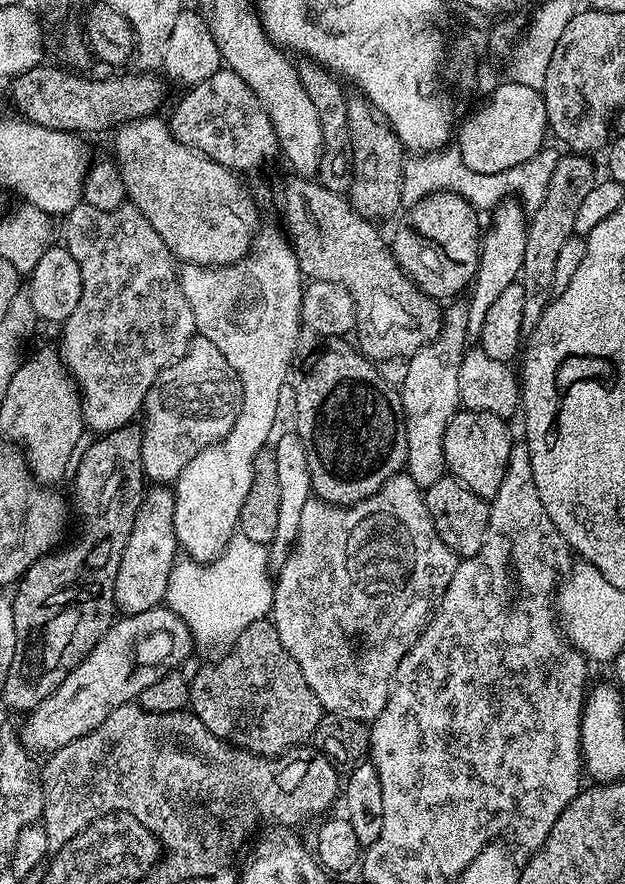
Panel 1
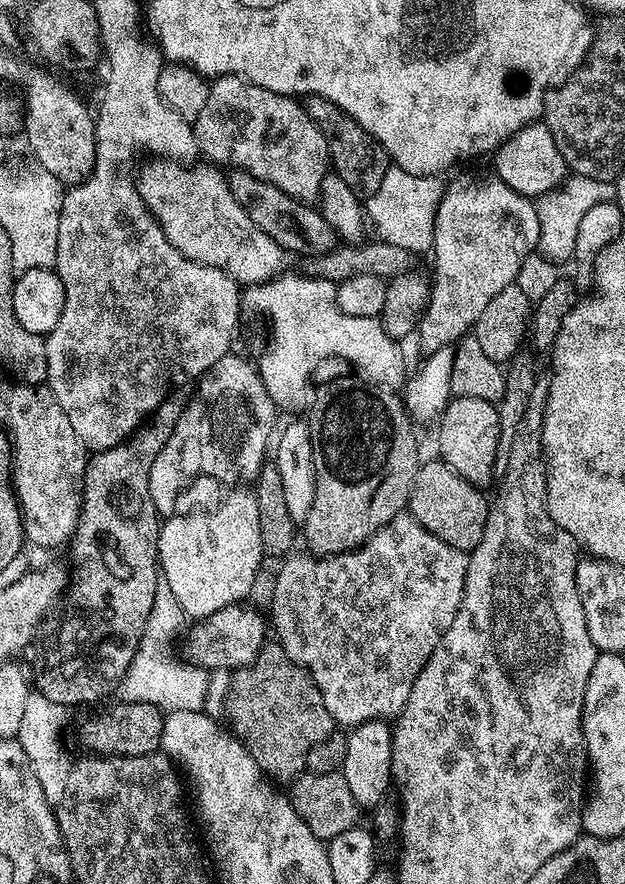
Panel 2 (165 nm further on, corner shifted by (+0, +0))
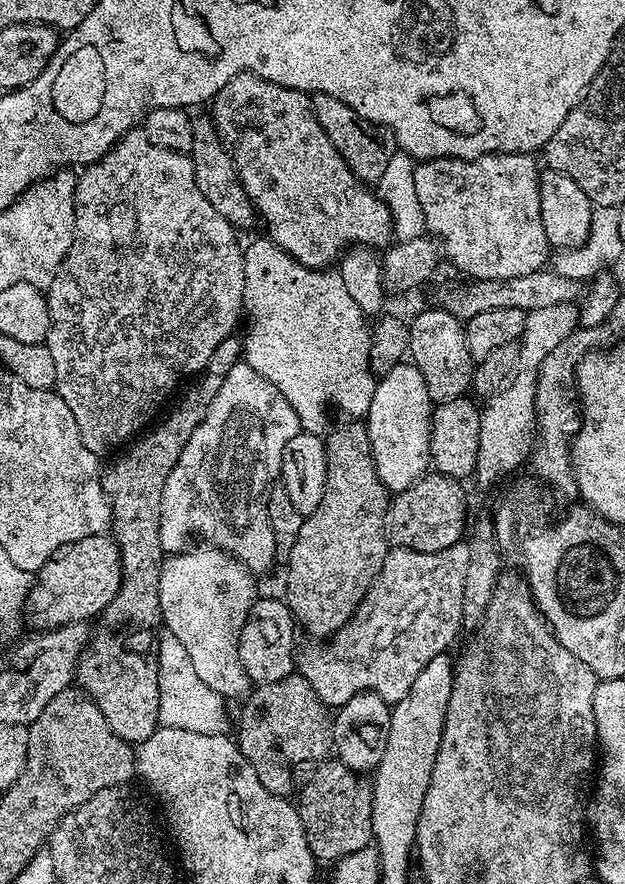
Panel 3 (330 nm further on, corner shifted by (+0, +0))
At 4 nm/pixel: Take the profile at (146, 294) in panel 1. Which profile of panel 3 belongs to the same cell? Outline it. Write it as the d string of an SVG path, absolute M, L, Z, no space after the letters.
M137 126L129 130L104 157L94 164L87 165L79 173L76 182L74 238L66 258L56 271L56 277L46 289L49 308L52 311L52 325L46 343L57 370L54 390L62 398L62 402L70 406L70 414L74 414L74 422L78 422L82 442L86 442L90 451L103 454L107 448L112 448L115 444L123 445L131 441L153 419L151 416L156 411L157 413L161 411L160 403L175 390L176 383L183 376L195 377L203 372L210 362L210 354L214 354L214 350L218 350L218 345L237 331L236 323L239 320L241 323L244 312L245 245L240 244L236 236L239 236L237 229L233 228L232 223L226 218L222 218L222 214L218 214L214 206L210 206L206 194L202 194L202 190L198 188L191 155L162 147L143 127Z

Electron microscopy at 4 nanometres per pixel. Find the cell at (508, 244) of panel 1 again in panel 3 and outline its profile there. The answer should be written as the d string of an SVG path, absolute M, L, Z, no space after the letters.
M411 362L395 364L377 381L368 407L366 427L371 440L376 472L389 491L408 489L431 467L429 438L432 433L434 401L421 371Z

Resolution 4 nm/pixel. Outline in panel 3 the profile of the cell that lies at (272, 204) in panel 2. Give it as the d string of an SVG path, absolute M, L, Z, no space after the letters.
M204 114L204 116L195 117L192 124L190 155L198 188L202 190L202 194L206 194L210 206L214 206L214 210L218 210L218 214L222 214L222 218L230 221L233 228L237 230L248 228L255 220L258 220L253 197L248 197L248 192L244 189L245 181L242 179L240 171L236 169L235 162L232 161L231 152L224 147L224 142L221 140L219 132L216 131L211 115Z

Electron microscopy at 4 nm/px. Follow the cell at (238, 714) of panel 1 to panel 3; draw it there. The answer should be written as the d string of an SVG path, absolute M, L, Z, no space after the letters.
M293 674L278 682L261 684L247 697L246 703L248 709L244 712L238 735L242 754L254 766L258 778L262 778L262 786L266 786L266 790L287 797L292 788L292 771L296 764L304 764L307 760L323 761L333 751L333 713L304 674Z

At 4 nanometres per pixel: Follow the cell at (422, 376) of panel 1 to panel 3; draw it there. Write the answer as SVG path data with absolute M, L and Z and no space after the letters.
M495 152L473 160L422 160L417 163L414 191L422 206L425 229L438 241L447 263L449 260L457 273L473 280L519 278L522 274L541 271L547 260L549 263L550 245L539 206L541 169L536 168L532 160L535 159L531 155L522 152Z

